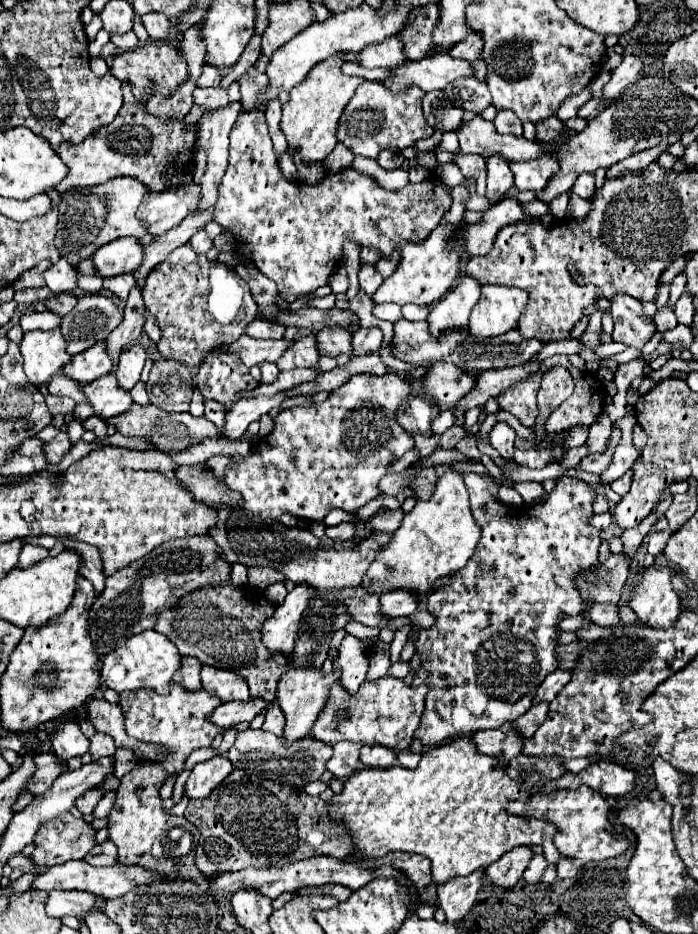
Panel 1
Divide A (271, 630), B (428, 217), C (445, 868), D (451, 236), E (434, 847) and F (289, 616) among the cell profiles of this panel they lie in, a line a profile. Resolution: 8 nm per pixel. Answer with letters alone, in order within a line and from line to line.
A F
B
C E
D

